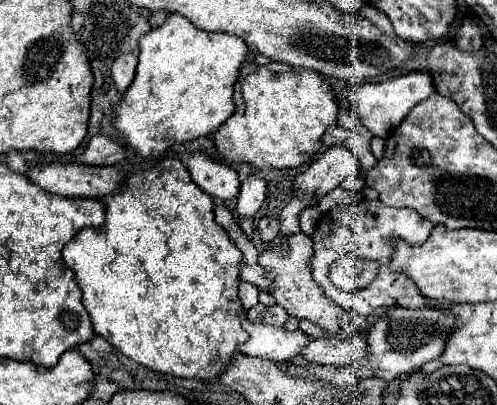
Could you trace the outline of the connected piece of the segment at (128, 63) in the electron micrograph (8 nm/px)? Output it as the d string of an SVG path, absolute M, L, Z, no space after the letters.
M125 53L115 59L115 63L111 67L111 77L113 77L119 93L123 93L133 83L135 67L137 67L137 57L133 53Z

